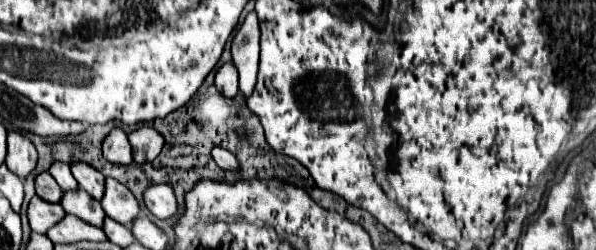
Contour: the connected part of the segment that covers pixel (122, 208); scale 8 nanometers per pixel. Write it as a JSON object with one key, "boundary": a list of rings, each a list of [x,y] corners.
{"boundary":[[[107,179],[101,205],[111,219],[123,225],[133,223],[141,213],[141,207],[135,195],[125,185],[121,185],[117,179]]]}

